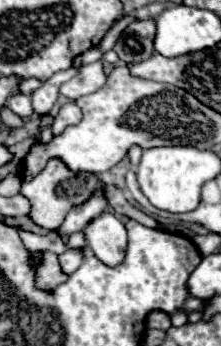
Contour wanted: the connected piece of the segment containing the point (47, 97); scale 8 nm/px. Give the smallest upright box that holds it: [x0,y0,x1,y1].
[31,69,75,115]

